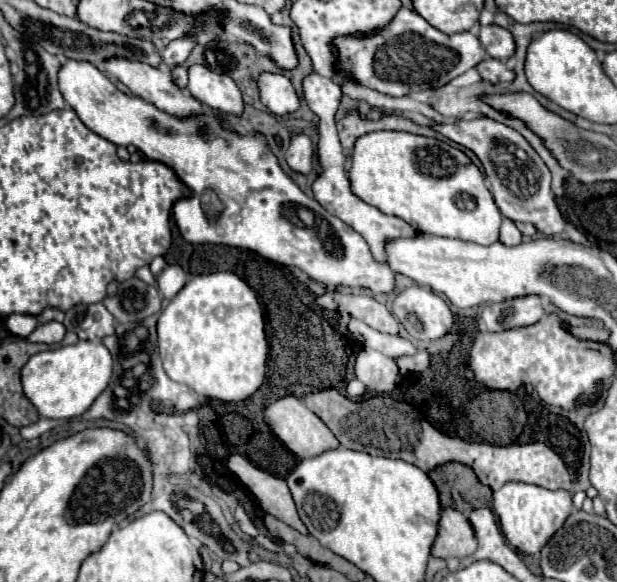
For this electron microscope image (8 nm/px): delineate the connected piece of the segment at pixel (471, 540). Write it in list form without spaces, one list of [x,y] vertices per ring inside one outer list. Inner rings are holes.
[[[443,508],[439,534],[433,546],[433,556],[437,558],[465,558],[475,552],[477,540],[475,532],[465,514],[455,508]]]

